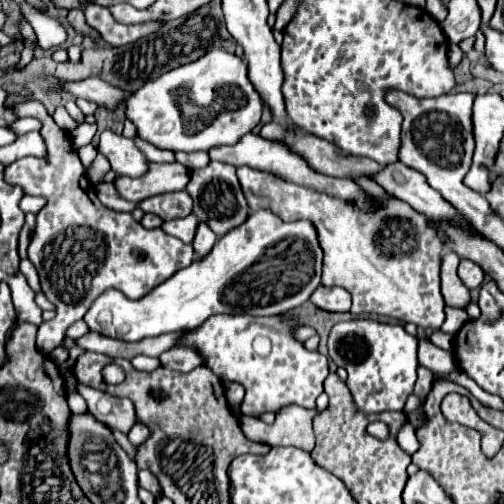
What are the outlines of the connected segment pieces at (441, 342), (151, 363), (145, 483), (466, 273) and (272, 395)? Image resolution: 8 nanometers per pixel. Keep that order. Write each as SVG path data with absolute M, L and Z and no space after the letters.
M441 330L433 332L431 334L431 342L443 350L451 350L451 342L453 342L453 336L451 334L443 334Z
M135 356L133 360L131 360L131 364L137 368L137 370L145 370L145 372L153 372L153 370L157 370L159 366L161 366L161 362L159 362L159 358L151 358L151 356Z
M139 470L139 484L141 484L143 488L147 488L153 496L159 496L159 494L161 494L159 482L157 482L157 478L155 478L149 470Z
M463 258L461 264L459 264L459 278L463 280L463 284L469 290L473 290L473 288L481 286L481 282L485 278L485 272L481 270L481 266L477 266L477 264L473 264L473 262L469 262L469 260Z
M211 316L199 328L185 332L175 346L197 348L215 376L243 384L245 398L241 412L247 416L277 412L291 402L303 408L315 408L315 400L323 392L323 380L329 376L329 360L319 352L303 348L303 342L295 338L299 326L299 318L291 316Z

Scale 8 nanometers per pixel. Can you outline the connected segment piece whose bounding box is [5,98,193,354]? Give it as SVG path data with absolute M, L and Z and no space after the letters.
M27 98L11 106L11 110L17 118L33 116L41 120L41 136L47 146L45 160L29 156L9 164L5 168L5 180L21 186L25 194L47 198L47 204L37 214L37 226L29 242L29 260L39 272L43 294L57 310L57 316L43 322L36 336L38 349L49 354L61 344L67 328L83 318L95 298L105 290L117 288L131 300L143 298L177 270L193 262L193 246L175 240L161 228L143 228L129 212L115 212L103 206L85 176L77 152L69 148L69 134L53 122L39 100Z

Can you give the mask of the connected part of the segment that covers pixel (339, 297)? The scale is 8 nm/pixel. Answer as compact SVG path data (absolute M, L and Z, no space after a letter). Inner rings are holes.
M323 284L313 292L311 302L329 312L347 312L351 310L351 296L345 288L323 288Z

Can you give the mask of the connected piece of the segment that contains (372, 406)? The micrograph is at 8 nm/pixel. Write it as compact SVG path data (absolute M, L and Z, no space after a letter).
M353 318L349 322L339 322L333 326L329 336L329 358L347 370L347 388L351 392L357 412L385 412L385 410L403 410L407 398L413 392L417 380L417 338L409 336L403 324L383 324L371 318Z

